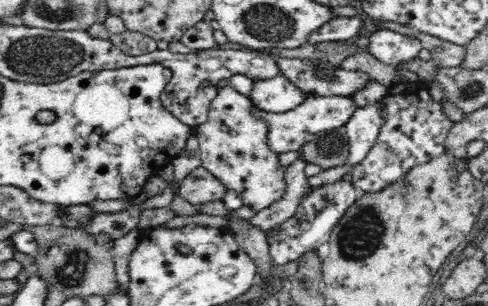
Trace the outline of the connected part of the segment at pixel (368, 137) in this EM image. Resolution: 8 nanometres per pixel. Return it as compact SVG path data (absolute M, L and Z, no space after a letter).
M381 99L372 105L355 109L345 125L345 132L349 138L349 156L345 163L355 166L368 155L384 123L384 116Z

